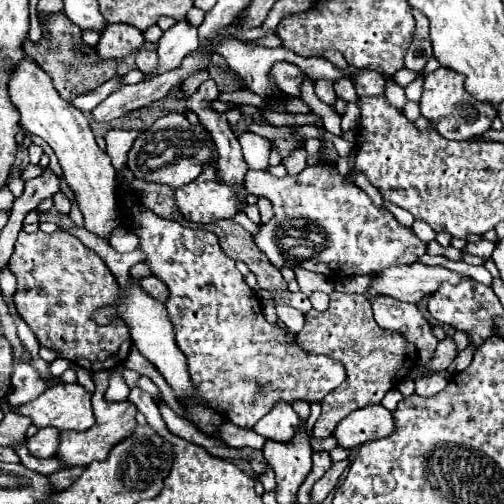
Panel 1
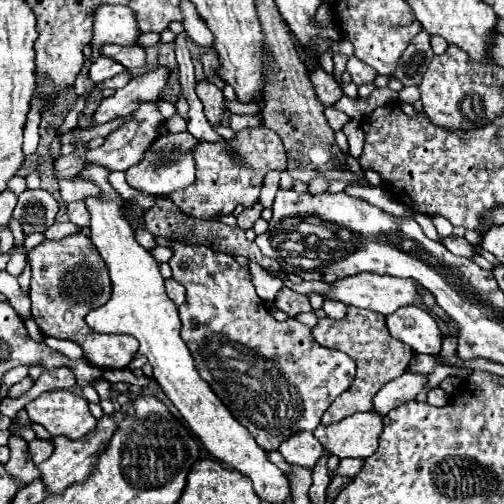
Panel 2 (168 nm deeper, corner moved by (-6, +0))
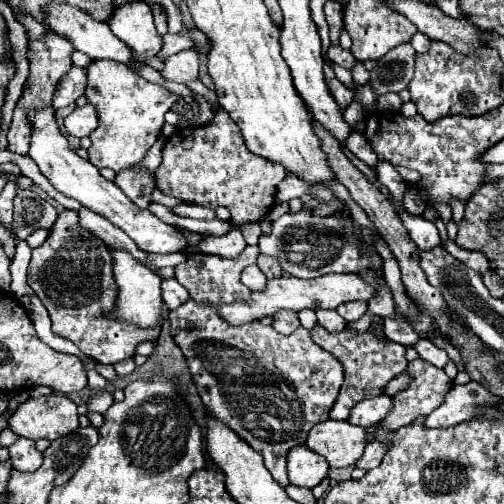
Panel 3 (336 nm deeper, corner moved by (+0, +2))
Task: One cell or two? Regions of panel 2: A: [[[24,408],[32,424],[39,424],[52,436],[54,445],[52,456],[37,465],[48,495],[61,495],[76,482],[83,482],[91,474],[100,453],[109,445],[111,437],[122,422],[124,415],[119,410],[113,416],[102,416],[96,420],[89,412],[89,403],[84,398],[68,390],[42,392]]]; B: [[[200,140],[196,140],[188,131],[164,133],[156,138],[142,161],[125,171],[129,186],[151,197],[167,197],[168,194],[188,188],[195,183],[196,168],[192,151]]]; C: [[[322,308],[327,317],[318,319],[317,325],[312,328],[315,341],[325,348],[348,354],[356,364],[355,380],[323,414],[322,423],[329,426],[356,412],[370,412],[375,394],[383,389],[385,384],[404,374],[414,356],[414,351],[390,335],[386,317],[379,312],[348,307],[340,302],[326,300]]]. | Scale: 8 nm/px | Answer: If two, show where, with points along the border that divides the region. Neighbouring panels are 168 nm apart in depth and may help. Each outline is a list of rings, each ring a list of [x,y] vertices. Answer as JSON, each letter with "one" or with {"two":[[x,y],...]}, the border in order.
{"A":{"two":[[98,420],[81,437],[69,438],[65,435],[56,435],[52,438]]},"B":"one","C":{"two":[[348,307],[346,313],[340,319],[327,317]]}}

